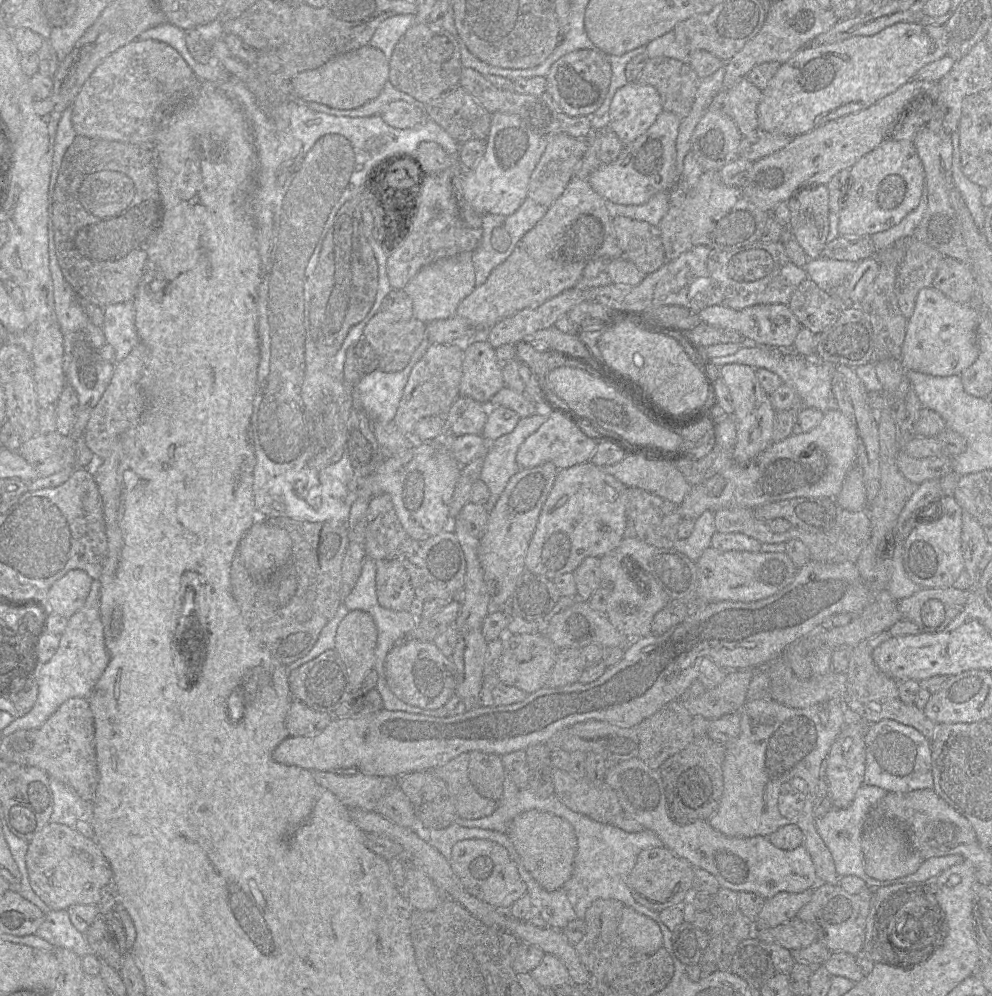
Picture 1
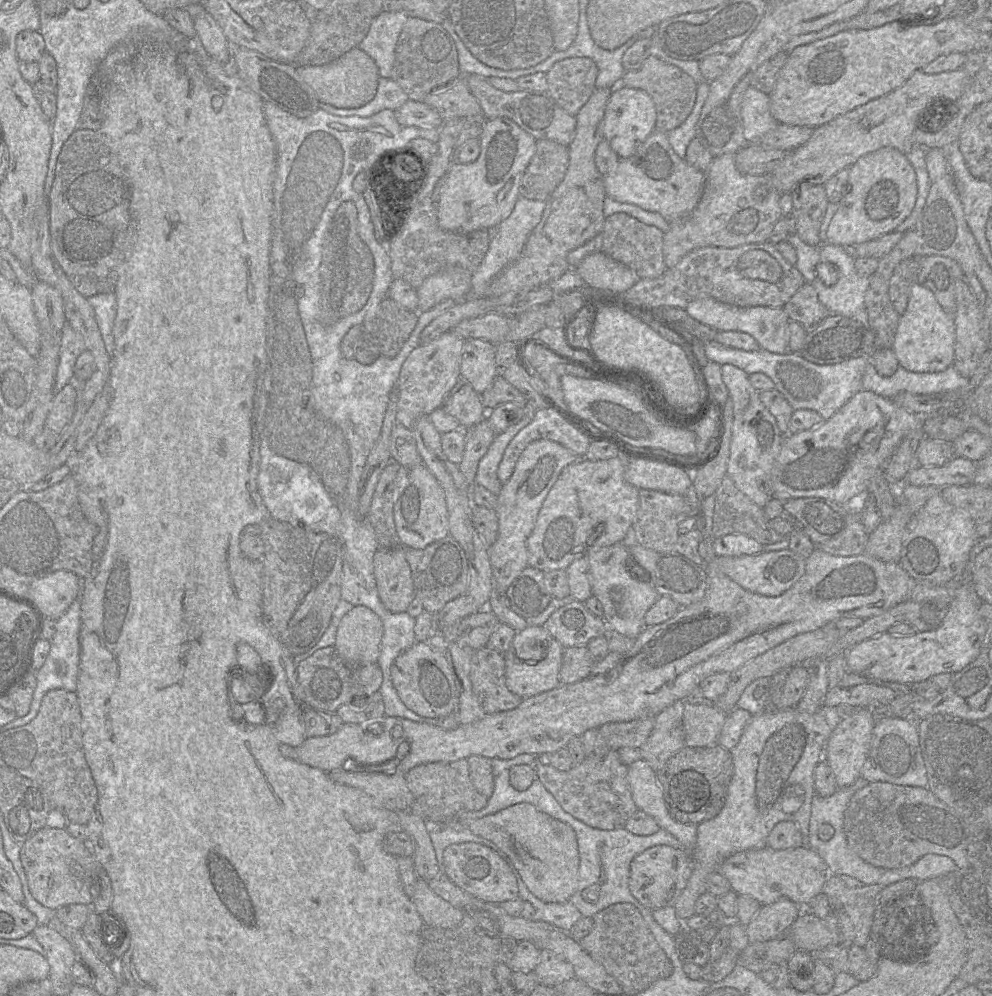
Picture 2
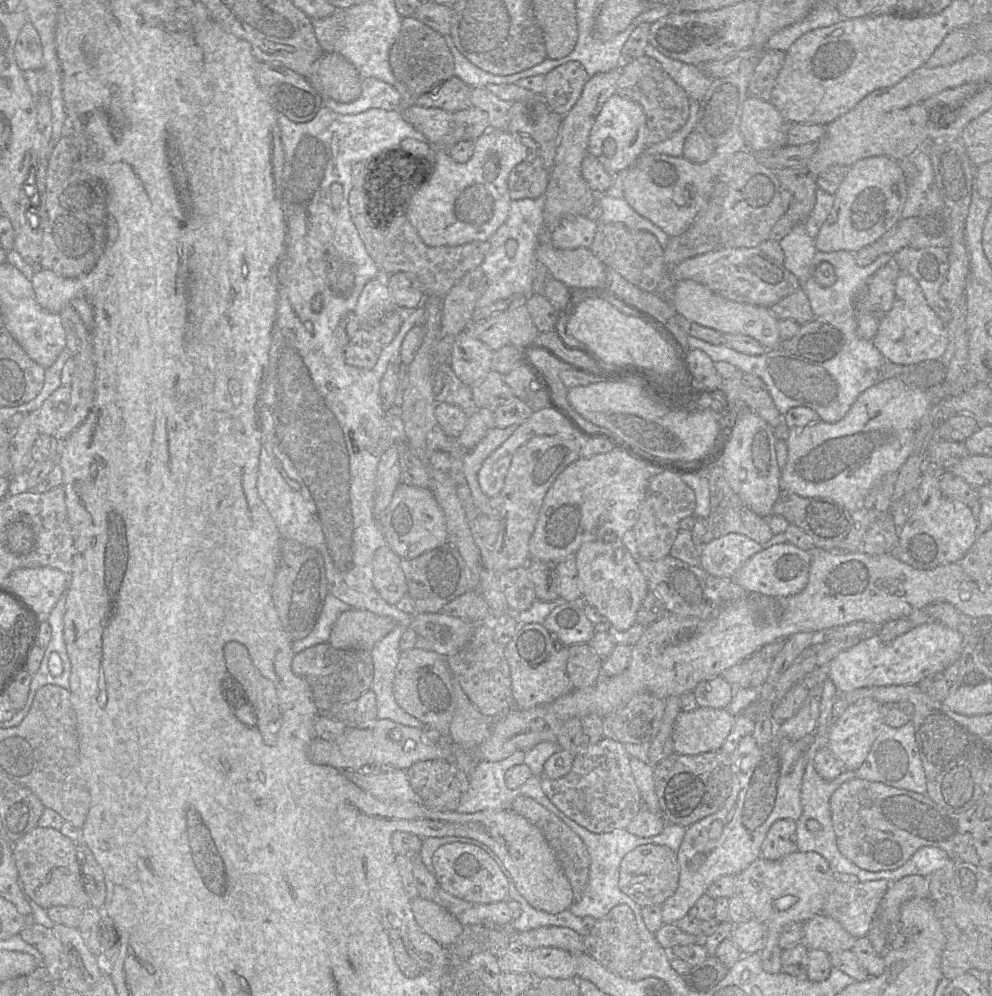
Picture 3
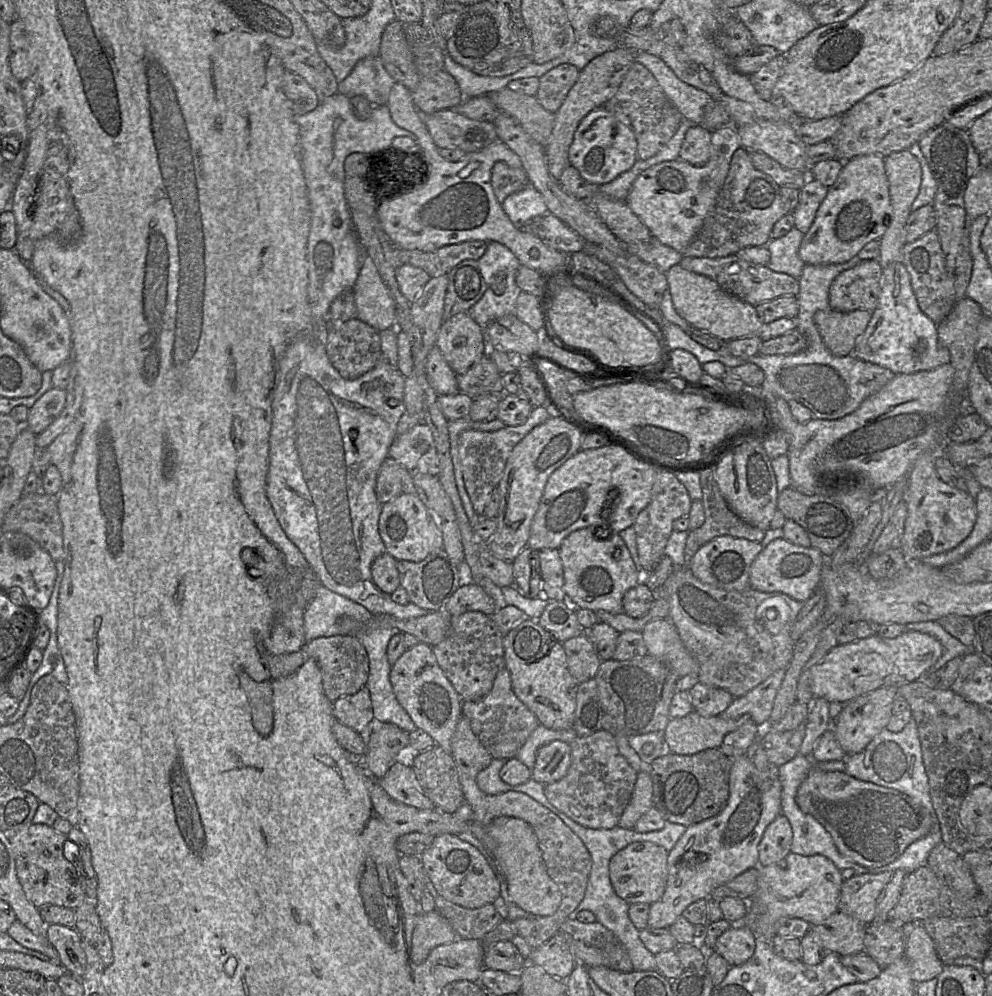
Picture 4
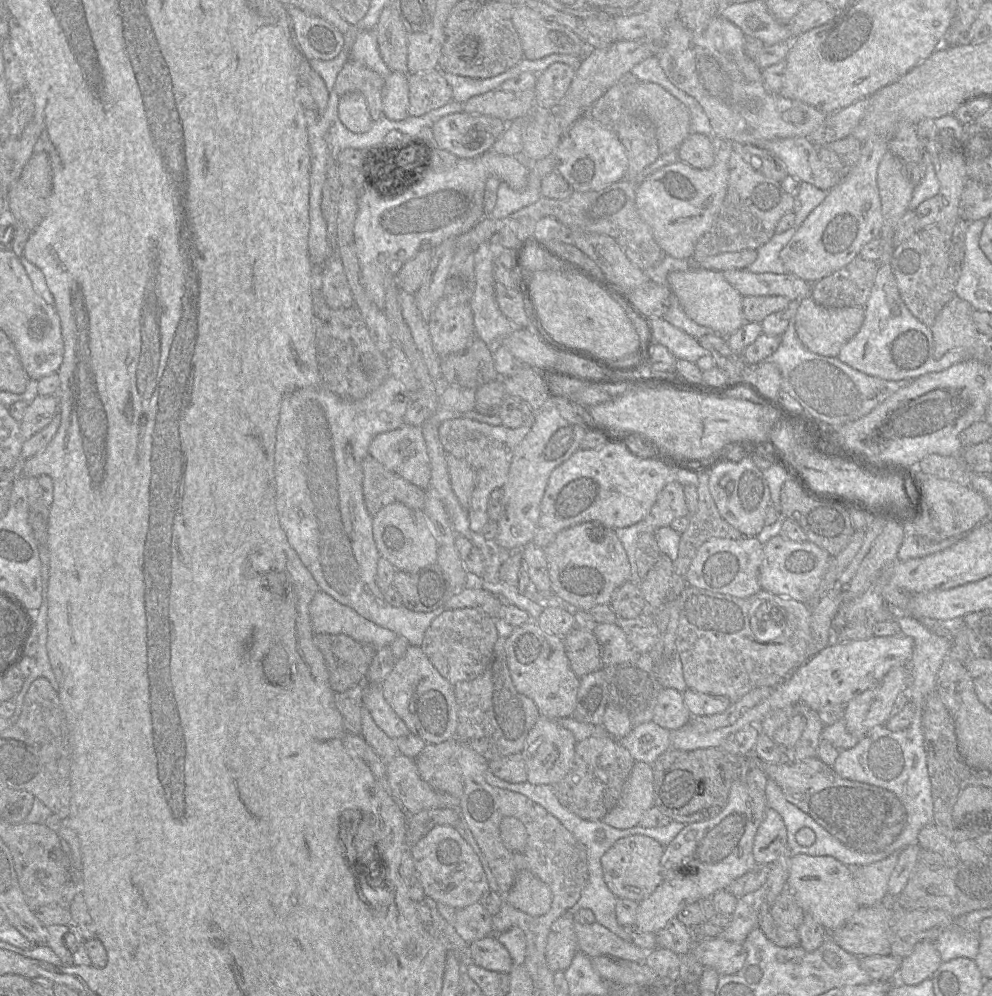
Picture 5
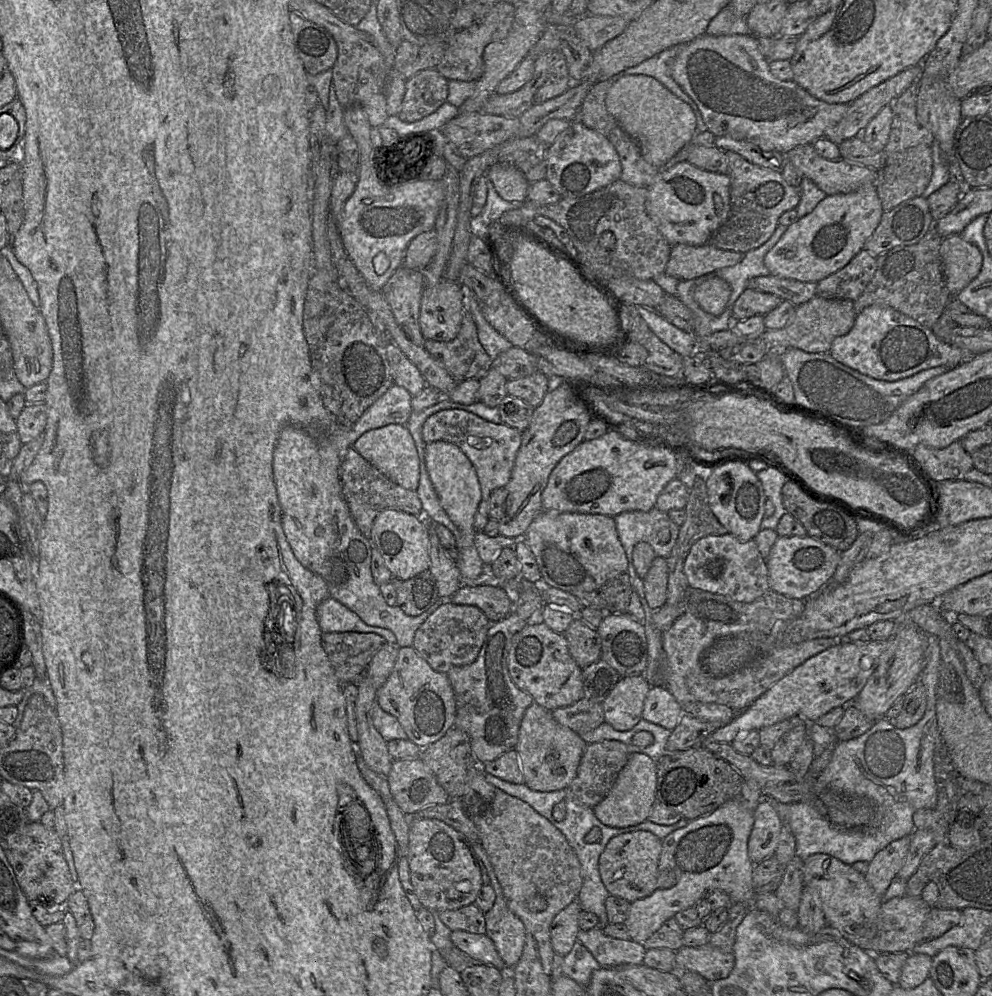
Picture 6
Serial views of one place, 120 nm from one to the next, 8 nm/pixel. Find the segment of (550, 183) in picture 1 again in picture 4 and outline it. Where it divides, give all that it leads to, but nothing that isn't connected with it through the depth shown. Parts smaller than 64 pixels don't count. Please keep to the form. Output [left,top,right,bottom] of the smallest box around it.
[491,162,528,204]

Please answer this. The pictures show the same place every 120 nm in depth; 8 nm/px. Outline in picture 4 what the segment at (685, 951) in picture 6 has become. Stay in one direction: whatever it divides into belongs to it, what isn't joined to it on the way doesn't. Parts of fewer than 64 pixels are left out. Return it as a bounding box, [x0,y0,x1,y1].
[712,924,756,966]

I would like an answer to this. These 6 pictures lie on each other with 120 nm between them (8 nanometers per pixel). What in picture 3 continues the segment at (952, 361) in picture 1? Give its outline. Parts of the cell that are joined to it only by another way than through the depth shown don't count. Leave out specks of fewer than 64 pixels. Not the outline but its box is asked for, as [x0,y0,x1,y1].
[872,272,949,365]

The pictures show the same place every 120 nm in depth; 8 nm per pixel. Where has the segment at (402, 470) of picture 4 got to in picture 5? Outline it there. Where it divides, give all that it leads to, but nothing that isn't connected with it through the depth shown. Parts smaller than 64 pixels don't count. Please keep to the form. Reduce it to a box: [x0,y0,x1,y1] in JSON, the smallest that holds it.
[362,457,426,516]

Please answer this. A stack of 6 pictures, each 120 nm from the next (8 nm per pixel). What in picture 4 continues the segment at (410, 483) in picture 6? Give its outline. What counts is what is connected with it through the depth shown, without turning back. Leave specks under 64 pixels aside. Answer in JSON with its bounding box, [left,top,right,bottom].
[388,423,439,476]

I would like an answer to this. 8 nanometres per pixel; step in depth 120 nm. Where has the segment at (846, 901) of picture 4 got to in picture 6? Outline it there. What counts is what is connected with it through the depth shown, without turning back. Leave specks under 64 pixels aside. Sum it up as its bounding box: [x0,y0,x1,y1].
[866,835,911,896]

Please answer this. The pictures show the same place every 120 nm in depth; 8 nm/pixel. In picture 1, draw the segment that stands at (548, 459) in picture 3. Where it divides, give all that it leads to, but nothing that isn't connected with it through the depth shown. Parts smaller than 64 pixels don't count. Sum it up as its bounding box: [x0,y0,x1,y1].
[478,462,558,609]

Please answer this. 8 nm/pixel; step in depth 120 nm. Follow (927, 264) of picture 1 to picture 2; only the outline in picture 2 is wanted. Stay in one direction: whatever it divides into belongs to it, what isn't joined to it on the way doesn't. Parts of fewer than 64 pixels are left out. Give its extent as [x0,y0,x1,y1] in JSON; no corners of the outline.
[888,257,919,315]

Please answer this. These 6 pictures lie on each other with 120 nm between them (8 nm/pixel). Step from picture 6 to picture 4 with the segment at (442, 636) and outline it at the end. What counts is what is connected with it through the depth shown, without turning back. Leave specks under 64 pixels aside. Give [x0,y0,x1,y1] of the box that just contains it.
[432,611,506,701]

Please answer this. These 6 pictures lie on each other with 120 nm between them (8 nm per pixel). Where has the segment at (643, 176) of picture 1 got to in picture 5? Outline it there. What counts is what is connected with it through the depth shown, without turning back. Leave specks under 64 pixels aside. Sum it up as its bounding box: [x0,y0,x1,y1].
[636,135,732,259]

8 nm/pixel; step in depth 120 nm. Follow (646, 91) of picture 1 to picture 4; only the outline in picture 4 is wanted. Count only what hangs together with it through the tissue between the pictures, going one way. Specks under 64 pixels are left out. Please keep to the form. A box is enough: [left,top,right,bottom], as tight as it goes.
[568,106,637,186]

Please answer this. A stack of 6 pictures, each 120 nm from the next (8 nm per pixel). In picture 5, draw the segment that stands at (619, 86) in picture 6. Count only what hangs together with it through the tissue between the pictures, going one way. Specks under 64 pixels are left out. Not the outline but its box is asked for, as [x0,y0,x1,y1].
[633,81,691,155]

